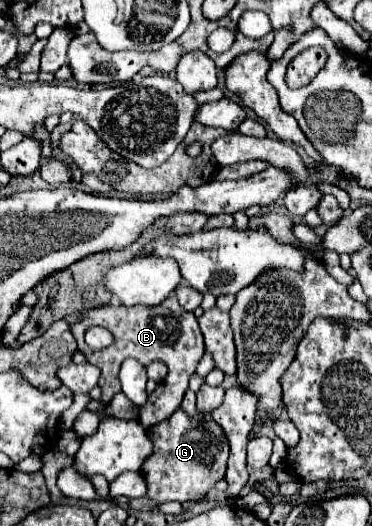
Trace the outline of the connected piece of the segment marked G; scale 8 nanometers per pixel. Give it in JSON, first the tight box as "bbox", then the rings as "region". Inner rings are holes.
{"bbox":[141,408,229,506],"region":[[[179,408],[171,418],[151,426],[147,436],[153,442],[153,454],[145,460],[141,474],[147,482],[147,498],[151,498],[155,506],[171,500],[181,504],[203,500],[207,492],[213,490],[215,484],[225,476],[229,444],[213,418],[205,418],[205,424],[199,424]]]}

